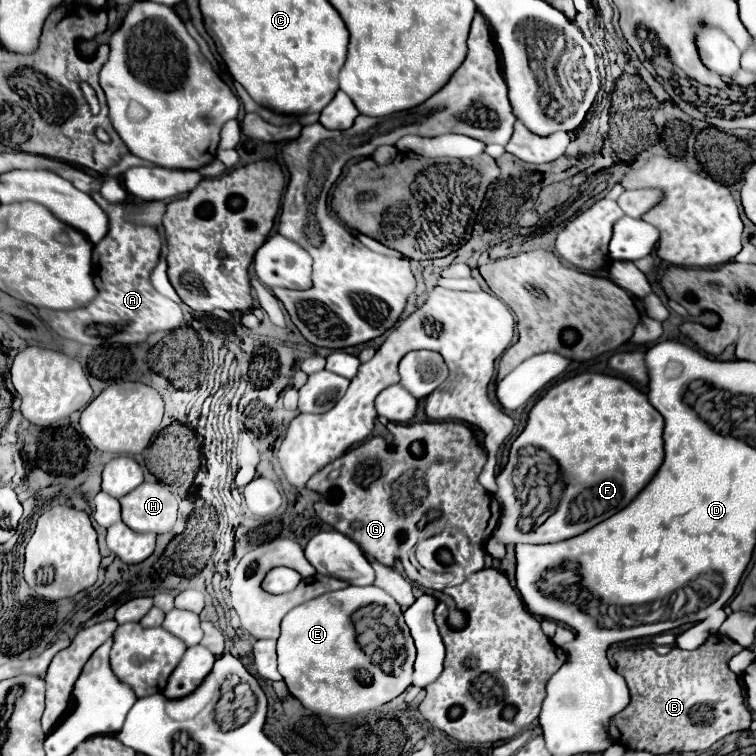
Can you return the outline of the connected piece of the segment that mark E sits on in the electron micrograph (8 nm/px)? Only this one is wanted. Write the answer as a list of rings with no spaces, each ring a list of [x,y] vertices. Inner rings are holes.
[[[374,585],[324,593],[294,607],[282,619],[282,635],[278,637],[278,671],[284,677],[288,691],[312,713],[334,719],[356,717],[392,701],[412,683],[414,657],[406,659],[400,675],[386,675],[358,647],[350,615],[358,607],[370,603],[384,603],[398,617],[400,625],[404,625],[398,603]]]

